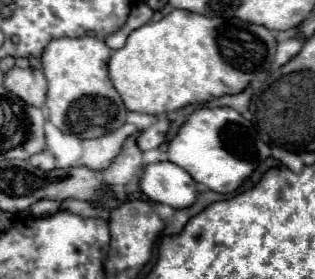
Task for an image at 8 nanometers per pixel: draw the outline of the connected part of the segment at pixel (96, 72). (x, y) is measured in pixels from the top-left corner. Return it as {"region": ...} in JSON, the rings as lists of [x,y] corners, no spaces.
{"region":[[[82,36],[76,40],[52,40],[42,54],[42,70],[48,80],[46,112],[48,120],[66,134],[82,140],[100,138],[118,130],[126,122],[126,108],[108,78],[108,60],[112,50],[102,38]]]}

